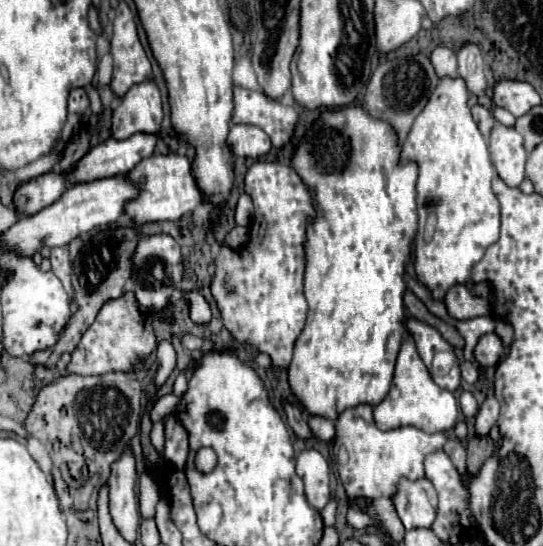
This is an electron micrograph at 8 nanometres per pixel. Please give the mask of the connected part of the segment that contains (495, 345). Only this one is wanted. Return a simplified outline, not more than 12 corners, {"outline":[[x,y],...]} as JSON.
{"outline":[[495,333],[479,339],[473,355],[479,367],[495,367],[505,353]]}

